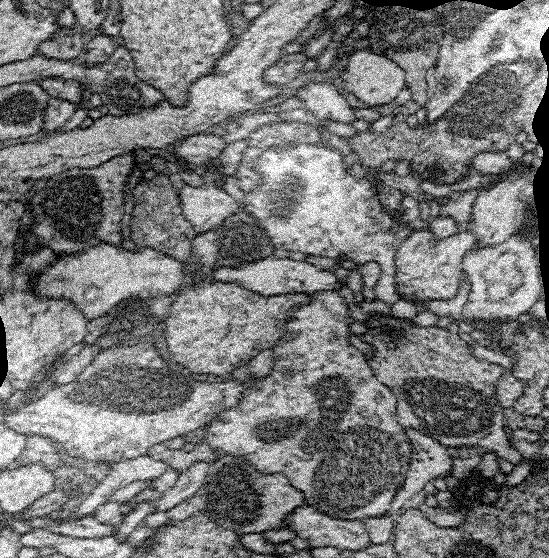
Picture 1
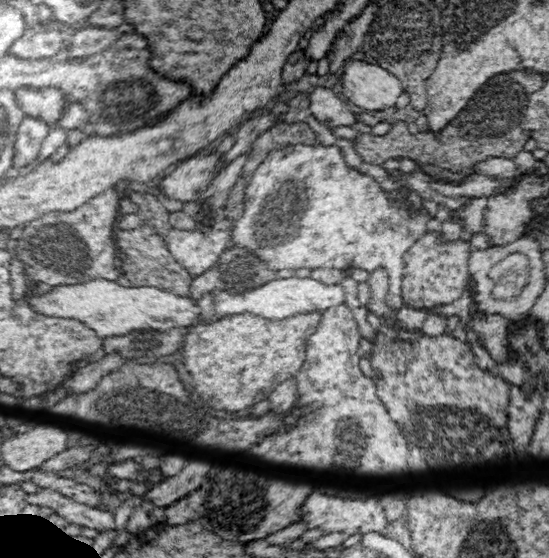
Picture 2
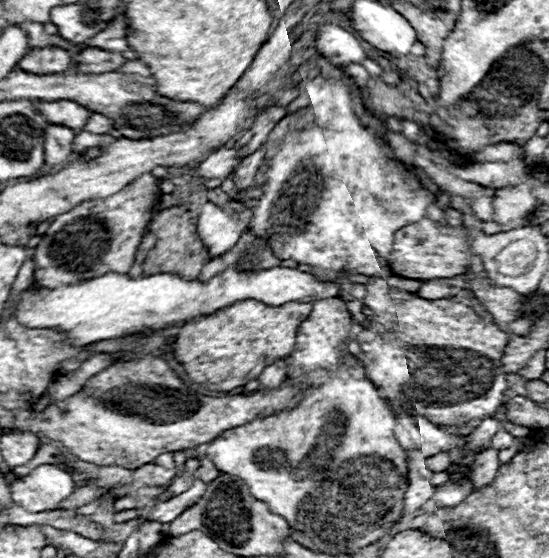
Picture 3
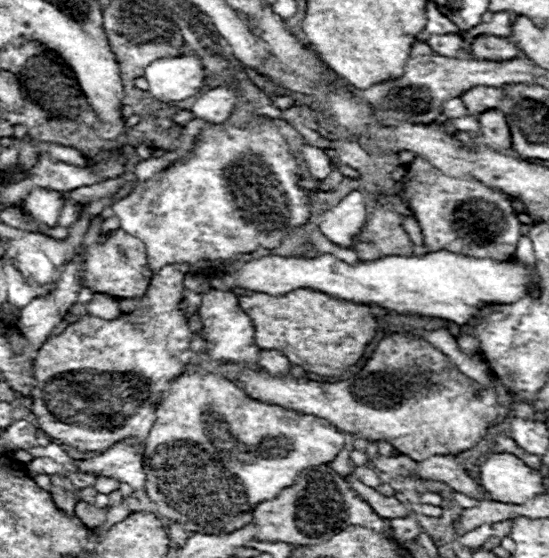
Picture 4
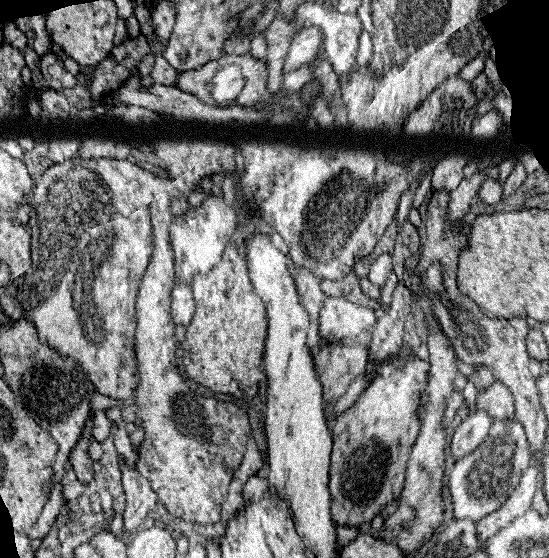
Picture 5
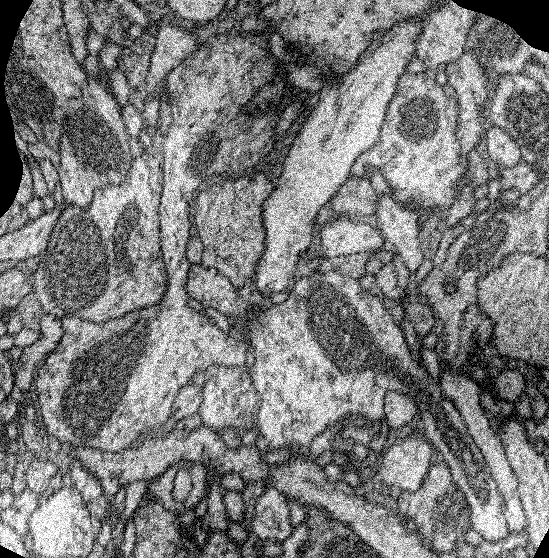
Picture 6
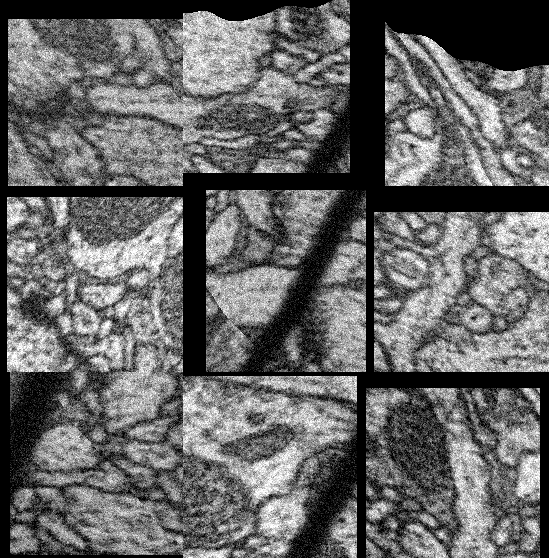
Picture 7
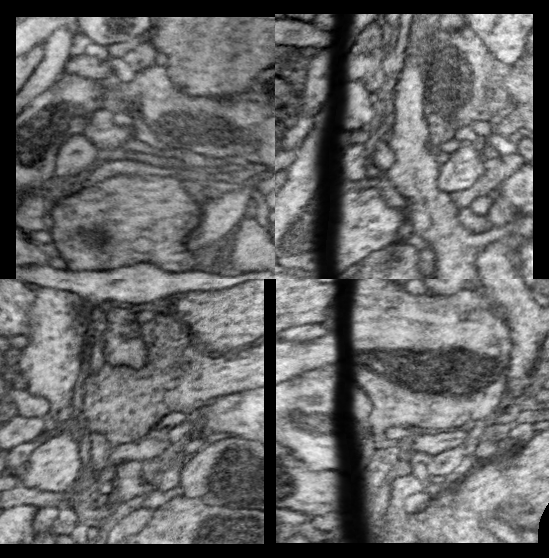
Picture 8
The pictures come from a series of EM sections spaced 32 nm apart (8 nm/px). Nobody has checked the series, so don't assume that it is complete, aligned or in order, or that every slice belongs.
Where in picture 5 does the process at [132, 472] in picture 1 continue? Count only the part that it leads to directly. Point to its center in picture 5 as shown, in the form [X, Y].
[122, 445]

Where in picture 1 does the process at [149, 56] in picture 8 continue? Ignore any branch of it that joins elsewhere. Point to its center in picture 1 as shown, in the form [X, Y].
[101, 47]

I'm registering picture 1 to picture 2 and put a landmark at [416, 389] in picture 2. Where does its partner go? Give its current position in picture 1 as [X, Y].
[406, 362]

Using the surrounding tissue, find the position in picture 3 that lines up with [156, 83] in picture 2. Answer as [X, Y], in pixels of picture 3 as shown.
[167, 104]

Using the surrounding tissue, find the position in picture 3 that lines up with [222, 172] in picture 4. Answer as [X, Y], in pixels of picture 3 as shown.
[330, 182]

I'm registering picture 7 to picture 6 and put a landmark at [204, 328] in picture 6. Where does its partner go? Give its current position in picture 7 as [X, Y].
[24, 157]

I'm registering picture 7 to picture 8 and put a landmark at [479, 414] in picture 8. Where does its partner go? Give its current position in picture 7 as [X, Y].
[78, 265]

